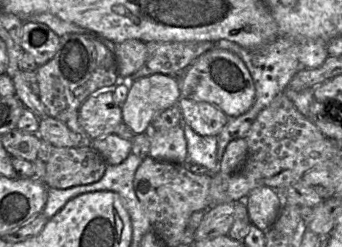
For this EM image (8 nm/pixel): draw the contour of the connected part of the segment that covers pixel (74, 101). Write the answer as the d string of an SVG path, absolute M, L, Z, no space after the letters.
M69 33L60 37L60 44L54 57L36 69L40 101L47 110L48 116L63 122L79 137L78 147L90 147L92 139L85 133L78 121L78 111L82 103L90 96L102 91L112 90L120 81L114 54L100 41L84 34Z

